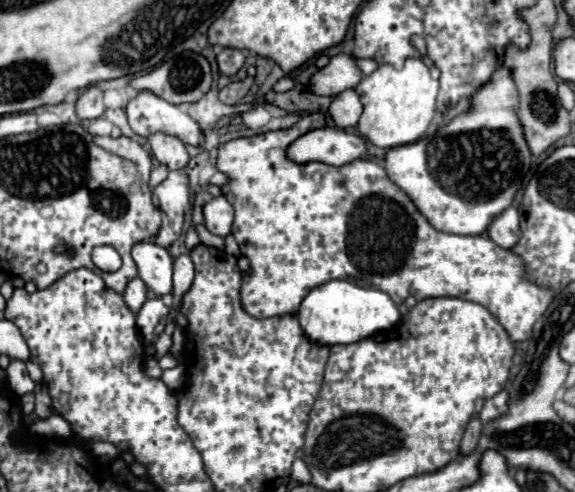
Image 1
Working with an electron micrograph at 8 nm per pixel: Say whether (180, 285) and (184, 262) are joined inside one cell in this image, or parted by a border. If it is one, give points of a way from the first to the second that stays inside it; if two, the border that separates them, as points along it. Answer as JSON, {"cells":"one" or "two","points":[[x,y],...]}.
{"cells":"one","points":[[181,273]]}

